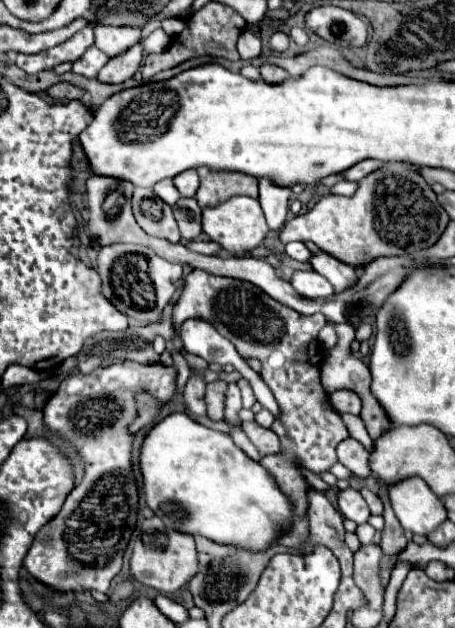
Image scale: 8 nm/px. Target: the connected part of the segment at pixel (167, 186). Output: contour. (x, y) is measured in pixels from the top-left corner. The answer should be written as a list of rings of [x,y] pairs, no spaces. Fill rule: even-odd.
[[[157,181],[157,185],[153,185],[153,191],[155,191],[155,195],[159,195],[169,205],[175,205],[177,199],[181,197],[179,191],[175,189],[173,181]]]

